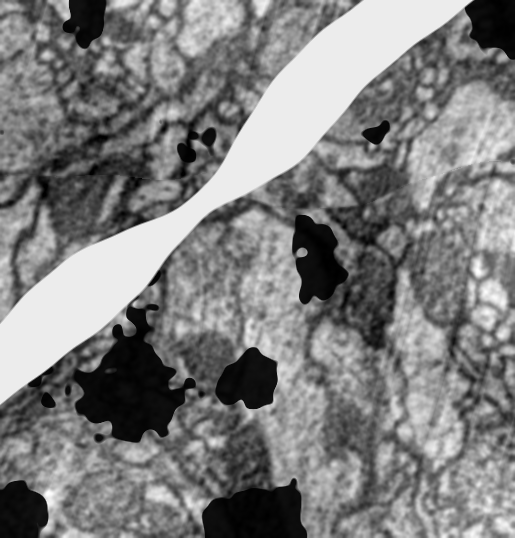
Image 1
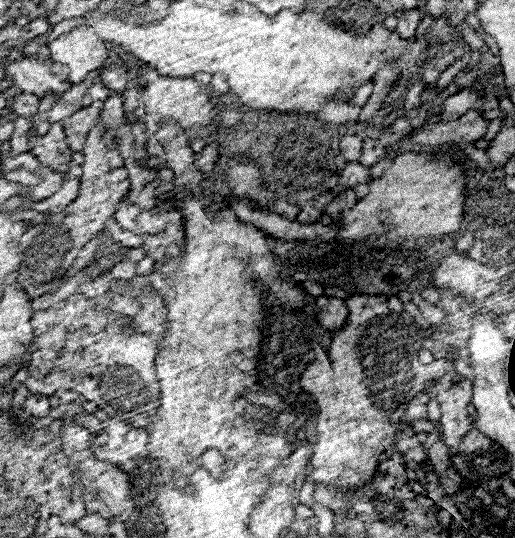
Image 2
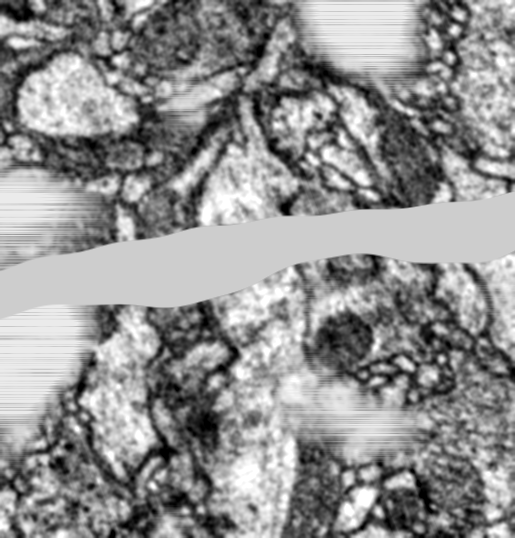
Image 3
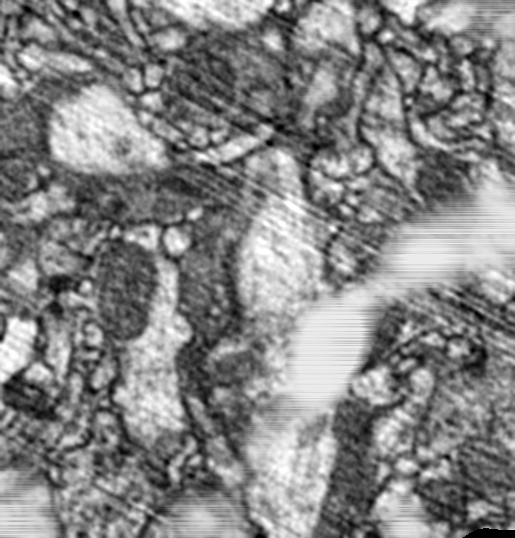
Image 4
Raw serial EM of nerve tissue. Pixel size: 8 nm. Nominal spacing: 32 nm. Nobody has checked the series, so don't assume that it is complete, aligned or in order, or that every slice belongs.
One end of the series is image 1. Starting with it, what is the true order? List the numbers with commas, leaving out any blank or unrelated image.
1, 3, 4, 2

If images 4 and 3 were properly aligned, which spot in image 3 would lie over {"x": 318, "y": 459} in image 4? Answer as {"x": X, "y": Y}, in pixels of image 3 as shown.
{"x": 282, "y": 473}

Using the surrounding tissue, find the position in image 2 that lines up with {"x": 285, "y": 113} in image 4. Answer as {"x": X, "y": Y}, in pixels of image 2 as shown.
{"x": 221, "y": 190}

